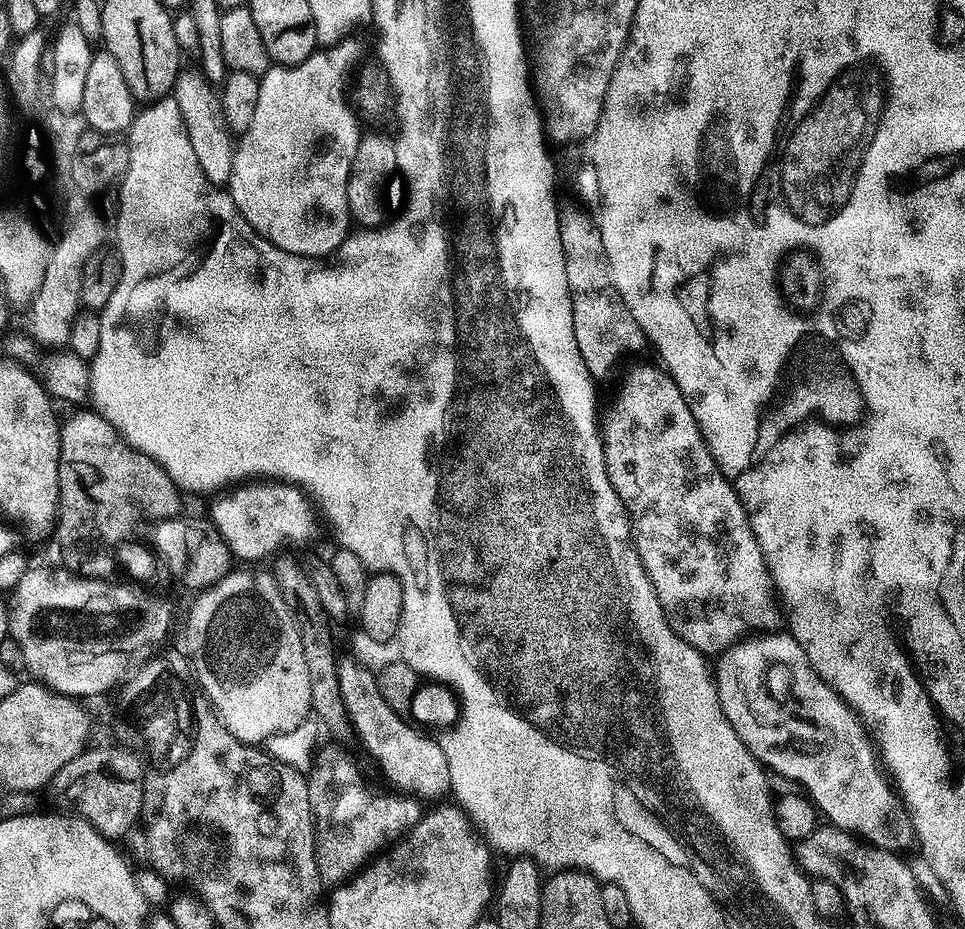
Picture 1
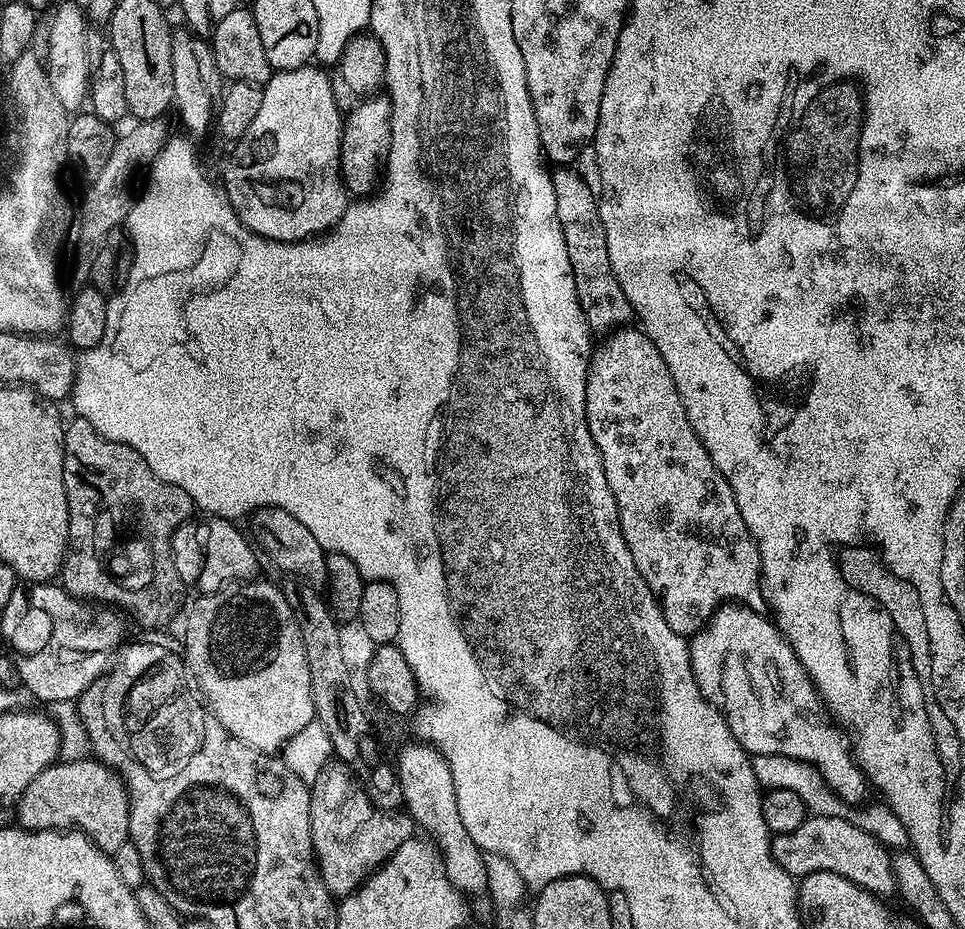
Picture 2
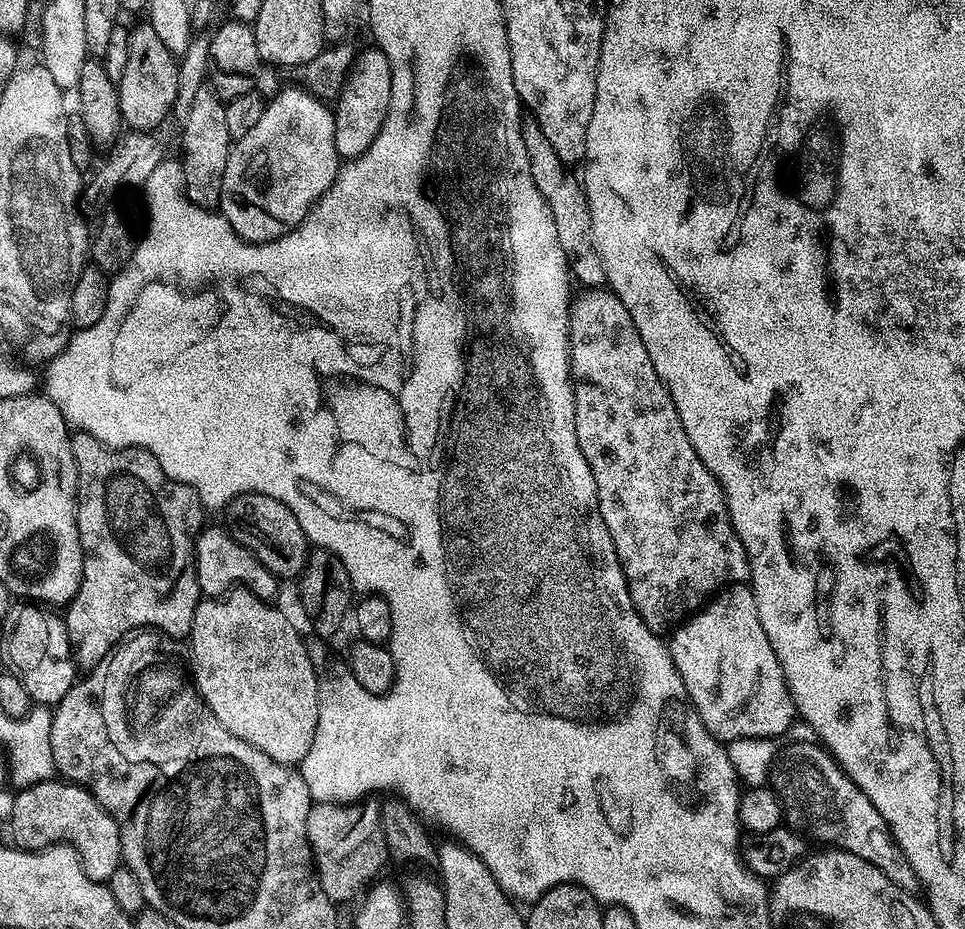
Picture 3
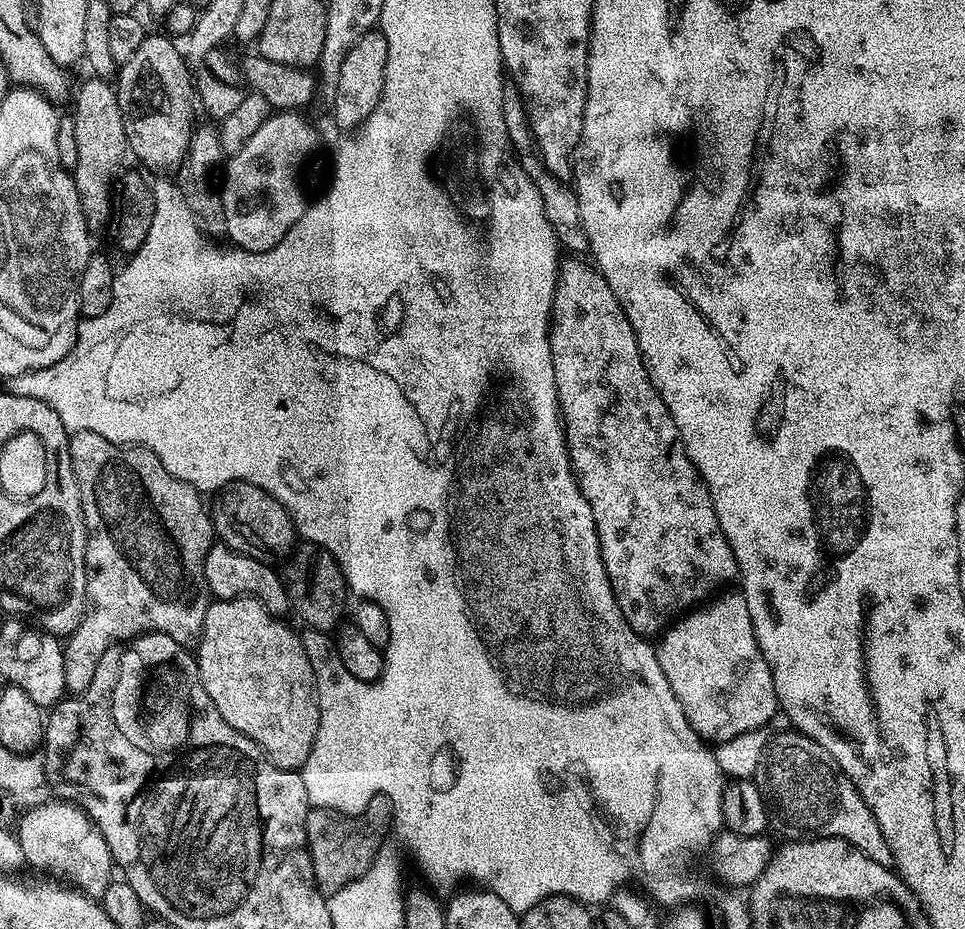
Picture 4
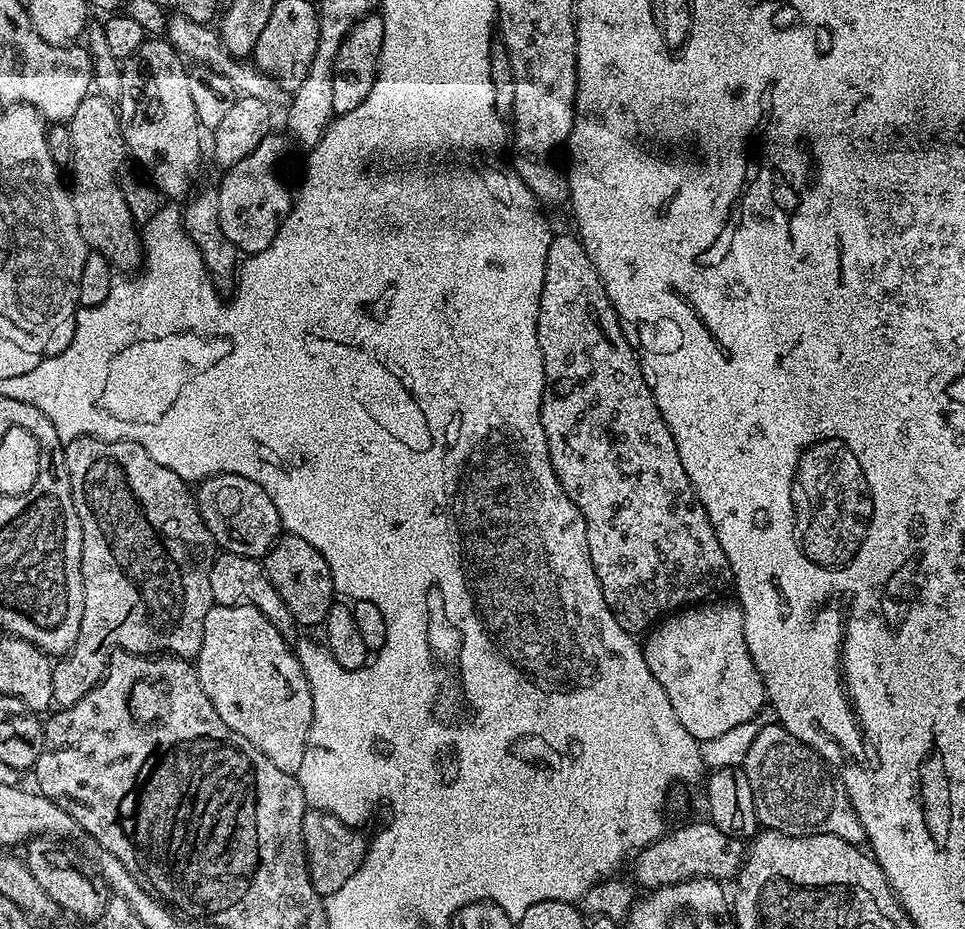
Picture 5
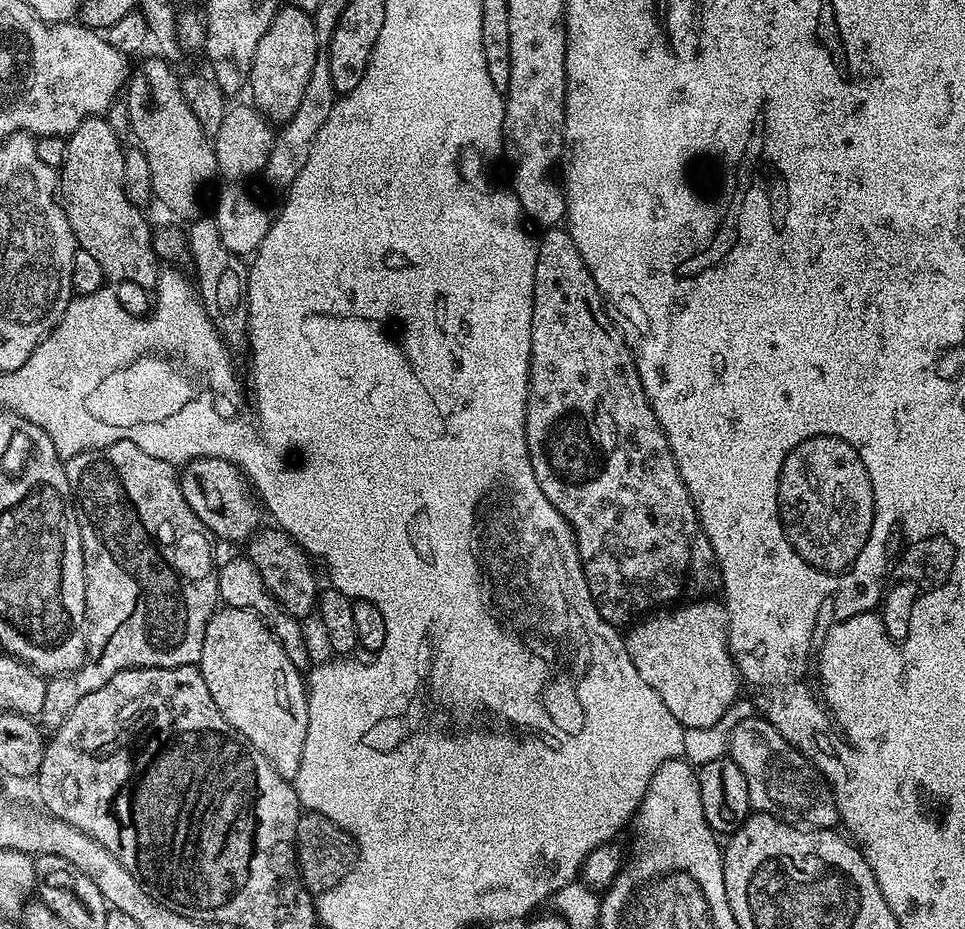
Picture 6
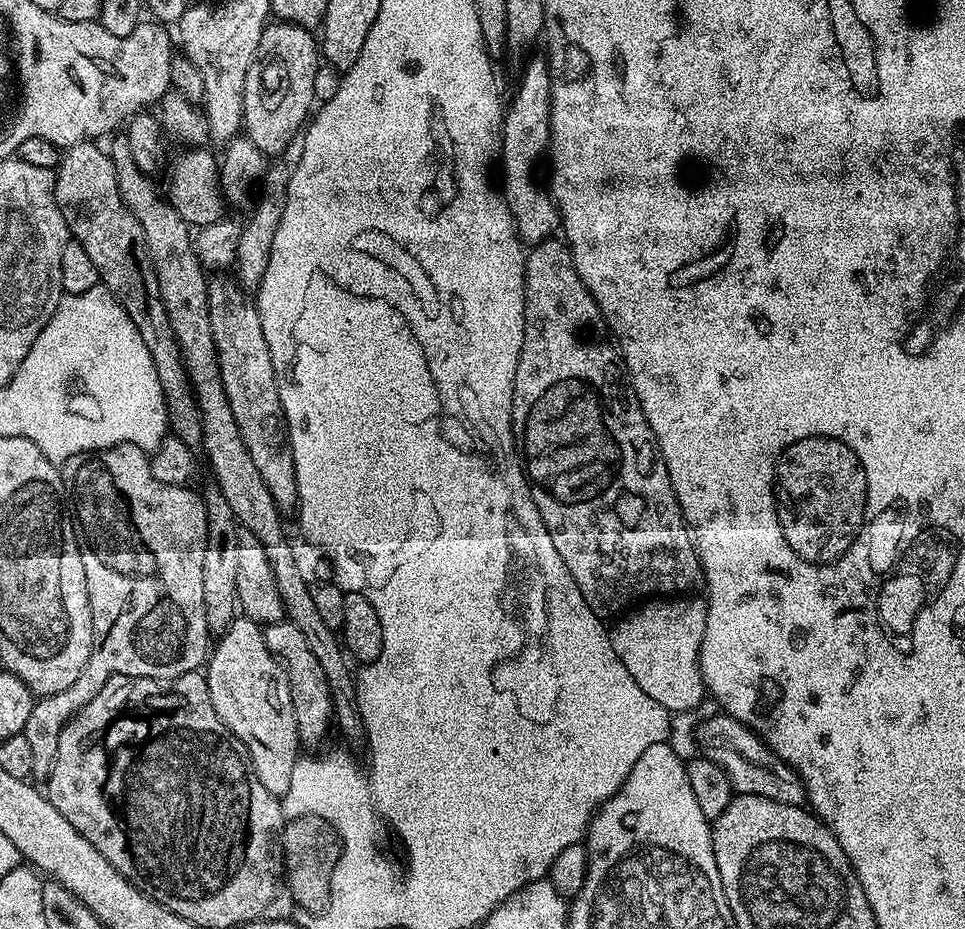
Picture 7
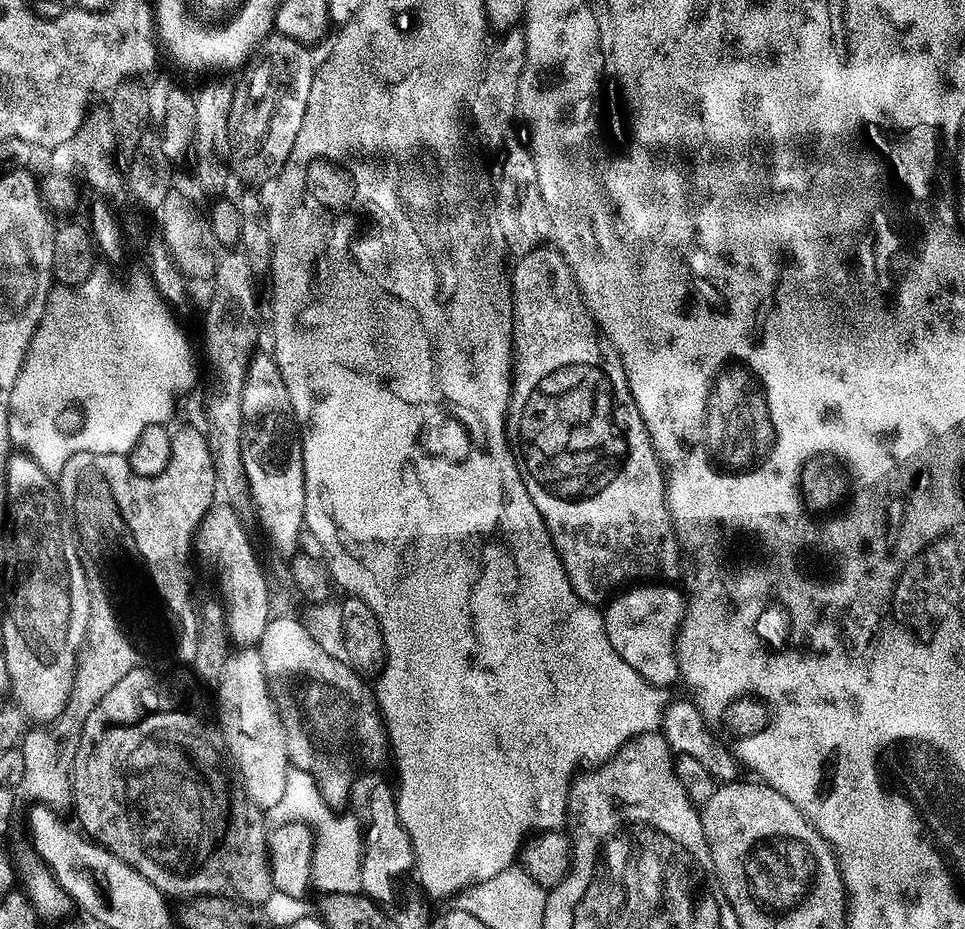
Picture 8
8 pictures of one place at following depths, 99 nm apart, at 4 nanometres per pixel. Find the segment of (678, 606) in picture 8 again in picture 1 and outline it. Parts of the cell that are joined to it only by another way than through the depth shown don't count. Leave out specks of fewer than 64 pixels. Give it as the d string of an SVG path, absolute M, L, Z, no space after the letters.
M768 630L763 634L745 635L720 652L715 660L714 679L722 714L726 714L730 726L734 726L734 734L742 738L750 754L754 754L765 769L804 783L819 811L828 815L829 825L844 828L869 844L895 853L911 844L913 847L912 819L878 759L868 729L832 685L810 666L806 650L802 650L791 632Z

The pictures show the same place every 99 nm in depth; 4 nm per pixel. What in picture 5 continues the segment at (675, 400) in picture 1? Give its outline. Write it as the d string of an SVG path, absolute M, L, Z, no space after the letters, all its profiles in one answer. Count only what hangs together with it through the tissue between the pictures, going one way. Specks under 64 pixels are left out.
M553 235L550 246L546 250L546 270L542 282L542 294L538 306L538 346L542 346L542 362L544 363L544 401L540 417L542 430L546 430L546 446L550 454L550 462L554 466L554 474L562 486L562 490L578 506L582 518L586 522L586 542L590 546L590 562L594 566L594 574L598 578L598 586L602 586L602 598L606 598L606 606L610 606L610 614L622 626L622 630L633 634L644 634L653 627L665 614L683 610L689 606L699 605L707 601L715 592L732 584L732 567L718 543L718 534L714 534L714 526L710 526L710 518L696 497L690 478L686 478L686 470L682 470L682 458L678 458L678 446L674 446L674 434L666 426L662 414L658 410L658 402L654 402L654 394L650 386L646 386L646 378L640 369L640 358L635 348L626 338L620 325L618 314L594 270L594 262L586 254L575 235Z

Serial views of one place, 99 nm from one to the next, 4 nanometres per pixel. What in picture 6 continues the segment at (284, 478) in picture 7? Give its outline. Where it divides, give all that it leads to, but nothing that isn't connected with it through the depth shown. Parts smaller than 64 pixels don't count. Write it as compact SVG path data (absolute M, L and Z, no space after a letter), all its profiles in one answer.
M204 214L187 225L188 256L196 267L194 283L200 299L204 301L204 309L214 322L216 331L220 333L223 343L235 346L236 343L248 339L248 269L249 265L241 257L236 256L222 243L218 234L218 226L211 215Z

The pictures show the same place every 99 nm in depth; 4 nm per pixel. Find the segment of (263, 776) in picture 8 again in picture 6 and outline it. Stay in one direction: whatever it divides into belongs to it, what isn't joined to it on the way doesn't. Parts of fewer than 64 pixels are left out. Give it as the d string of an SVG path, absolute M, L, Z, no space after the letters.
M221 607L206 626L198 667L206 682L206 690L210 690L210 698L214 698L222 718L226 718L234 731L271 762L283 780L295 781L298 766L302 766L302 746L306 746L308 690L301 669L296 668L290 658L286 658L286 650L282 650L264 621L259 620L253 612Z

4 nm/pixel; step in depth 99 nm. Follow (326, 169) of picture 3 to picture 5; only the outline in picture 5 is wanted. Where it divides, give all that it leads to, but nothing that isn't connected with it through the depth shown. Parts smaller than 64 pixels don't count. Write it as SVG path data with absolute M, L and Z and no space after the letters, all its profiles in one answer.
M276 135L262 138L249 156L223 173L224 177L218 183L222 230L226 230L226 238L230 238L236 249L244 254L266 250L266 246L274 242L280 223L292 208L293 193L290 188L288 192L286 185L280 184L280 176L276 173L276 167L284 156L285 137Z

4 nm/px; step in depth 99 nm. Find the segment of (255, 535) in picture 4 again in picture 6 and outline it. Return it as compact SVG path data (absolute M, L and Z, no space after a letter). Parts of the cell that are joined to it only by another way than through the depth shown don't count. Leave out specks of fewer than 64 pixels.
M206 454L183 465L178 479L186 502L217 541L229 540L232 544L243 545L260 531L261 501L254 495L244 473L230 461L218 454Z

